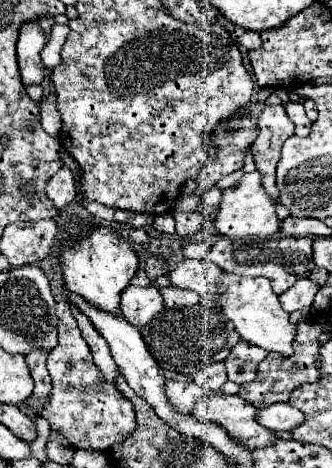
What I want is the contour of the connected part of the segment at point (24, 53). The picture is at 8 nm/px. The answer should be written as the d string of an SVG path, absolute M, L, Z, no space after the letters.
M39 18L33 22L25 22L19 30L17 42L17 58L23 84L41 84L43 80L43 62L41 50L51 38L51 26L55 24L53 18Z

